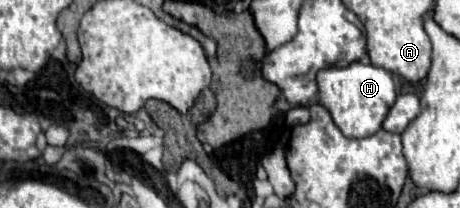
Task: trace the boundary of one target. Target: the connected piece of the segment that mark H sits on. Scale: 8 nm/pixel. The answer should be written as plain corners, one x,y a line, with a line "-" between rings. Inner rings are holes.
353,62
345,68
323,68
317,72
319,104
323,104
333,122
347,138
365,138
381,128
391,104
395,102
395,84
385,68
377,68
363,62

